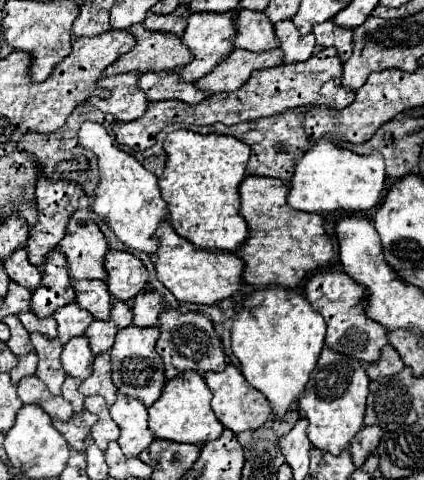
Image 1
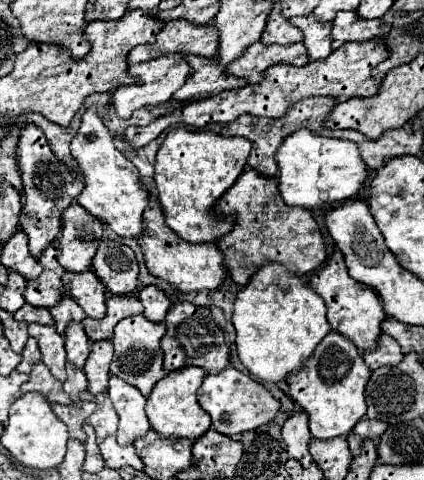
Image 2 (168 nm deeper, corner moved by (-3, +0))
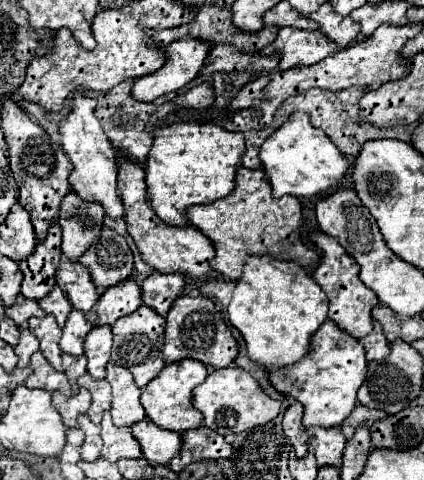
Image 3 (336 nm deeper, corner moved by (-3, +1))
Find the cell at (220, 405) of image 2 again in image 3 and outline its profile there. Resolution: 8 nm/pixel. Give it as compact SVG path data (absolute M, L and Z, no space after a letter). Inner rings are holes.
M237 366L213 370L205 378L205 382L201 382L193 390L193 406L203 414L205 426L223 436L231 436L255 426L263 426L271 422L281 410L281 402L267 396L259 386L259 382L247 370Z

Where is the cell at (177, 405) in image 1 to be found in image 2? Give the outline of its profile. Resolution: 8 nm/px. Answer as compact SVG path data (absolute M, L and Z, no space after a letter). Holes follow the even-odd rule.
M183 367L167 373L161 381L157 381L151 395L147 397L147 407L145 407L151 429L155 429L165 437L175 435L175 437L187 437L191 441L201 437L211 427L211 417L207 417L207 413L197 403L197 389L201 387L203 377L205 377L203 369Z

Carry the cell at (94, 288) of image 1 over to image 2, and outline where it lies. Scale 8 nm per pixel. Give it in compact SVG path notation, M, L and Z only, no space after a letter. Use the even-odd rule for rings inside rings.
M65 273L63 283L69 285L69 295L81 305L87 317L105 317L105 285L95 277L95 273Z

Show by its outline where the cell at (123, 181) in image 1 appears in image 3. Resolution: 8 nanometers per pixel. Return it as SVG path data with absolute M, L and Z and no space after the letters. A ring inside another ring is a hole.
M75 94L73 110L67 116L67 120L63 120L59 126L61 146L67 152L69 160L73 162L73 172L69 182L73 190L79 194L79 198L87 202L99 202L111 220L119 220L125 218L125 208L123 208L123 200L117 194L117 154L109 138L105 136L101 122L95 118L95 106L97 100L87 98L83 94Z

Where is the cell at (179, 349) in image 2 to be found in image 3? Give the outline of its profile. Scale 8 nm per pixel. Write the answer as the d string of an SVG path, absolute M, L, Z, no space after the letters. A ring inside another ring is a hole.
M179 296L169 314L167 314L167 328L165 328L165 344L163 344L163 360L167 364L193 358L203 362L205 366L213 368L225 368L233 364L235 356L239 352L239 346L235 338L231 336L231 330L223 322L221 314L217 312L215 304L209 298L203 296Z

